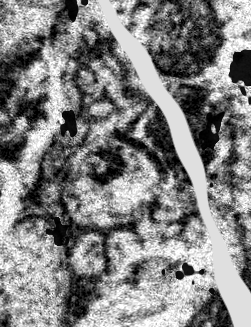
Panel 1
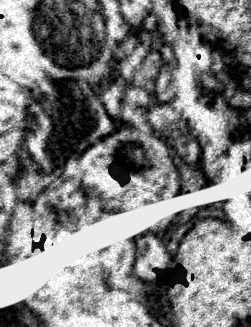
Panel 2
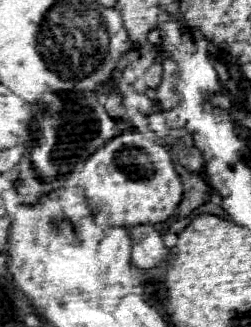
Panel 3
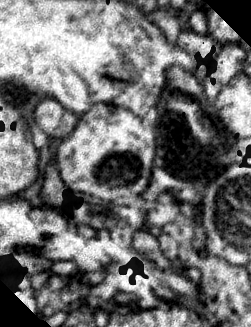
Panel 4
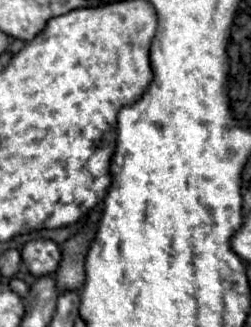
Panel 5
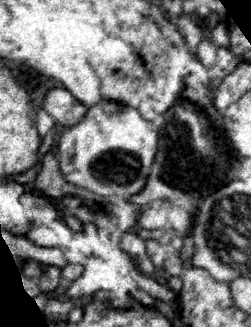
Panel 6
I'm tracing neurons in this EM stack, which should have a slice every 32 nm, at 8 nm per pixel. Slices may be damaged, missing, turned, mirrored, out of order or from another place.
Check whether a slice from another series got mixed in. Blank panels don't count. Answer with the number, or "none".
5

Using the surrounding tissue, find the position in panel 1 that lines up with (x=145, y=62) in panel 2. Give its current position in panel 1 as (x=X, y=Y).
(x=93, y=78)

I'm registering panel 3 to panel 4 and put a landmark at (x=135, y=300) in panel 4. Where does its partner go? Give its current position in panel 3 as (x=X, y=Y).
(x=214, y=59)

